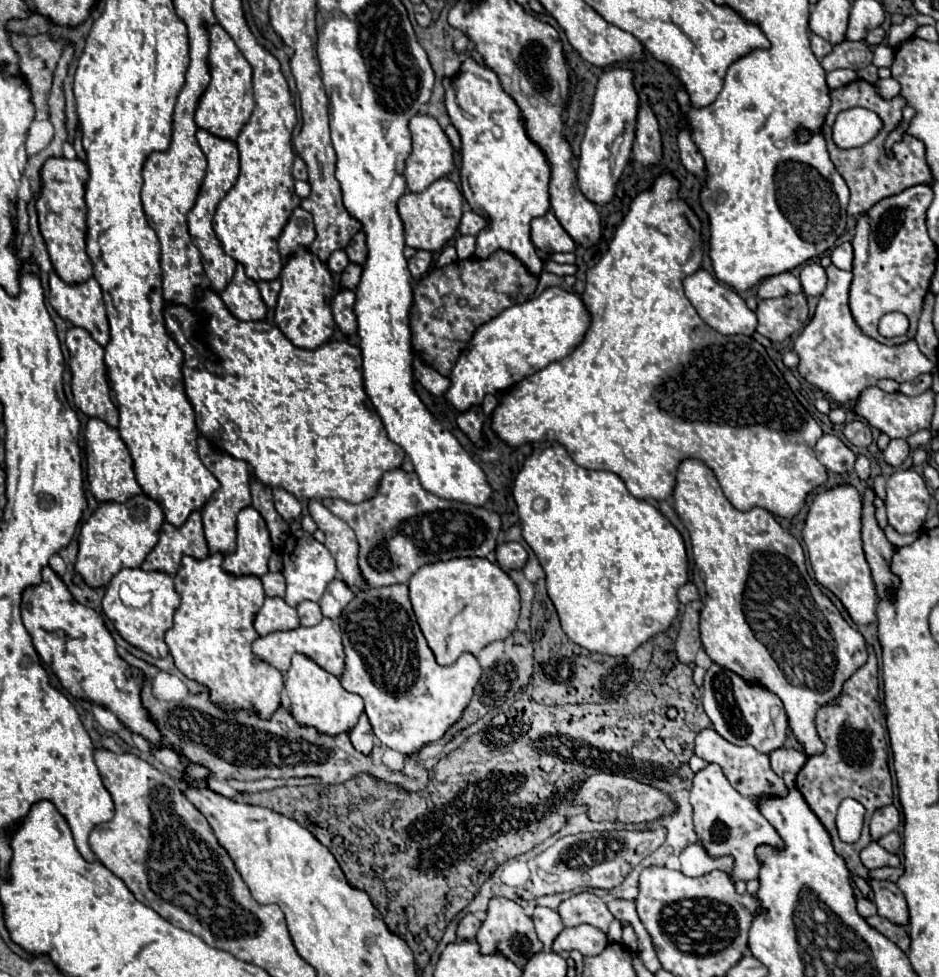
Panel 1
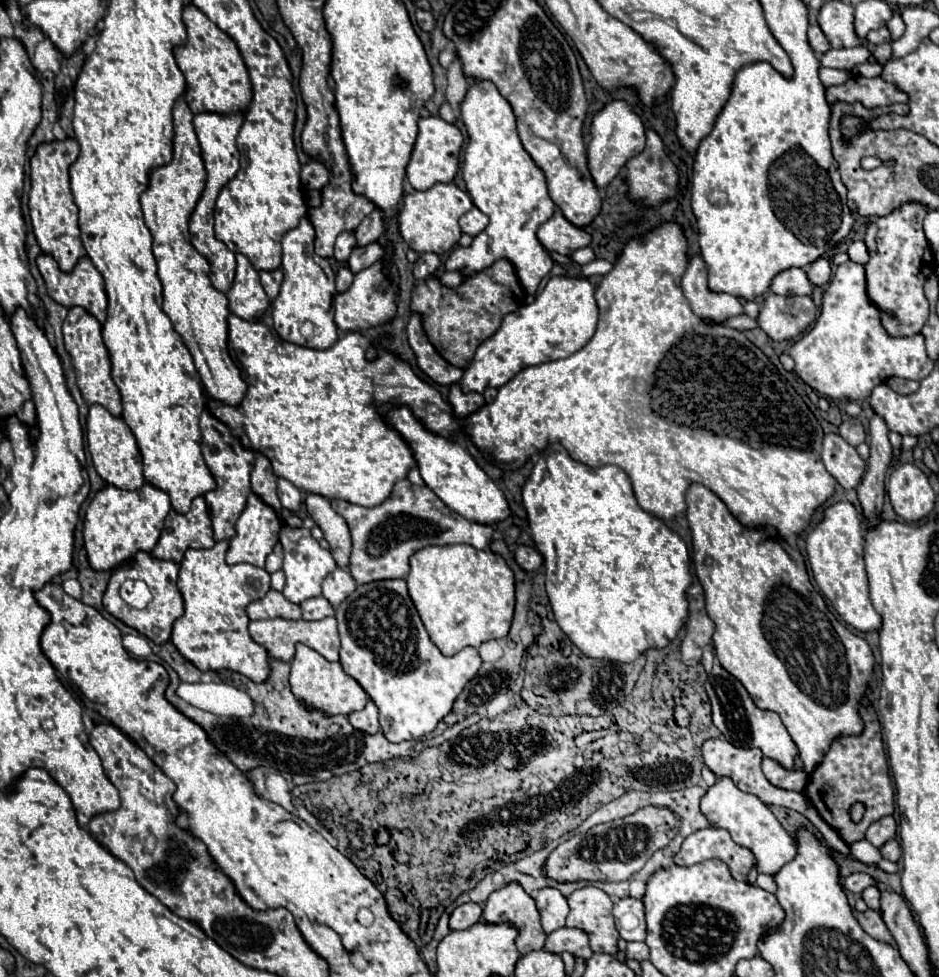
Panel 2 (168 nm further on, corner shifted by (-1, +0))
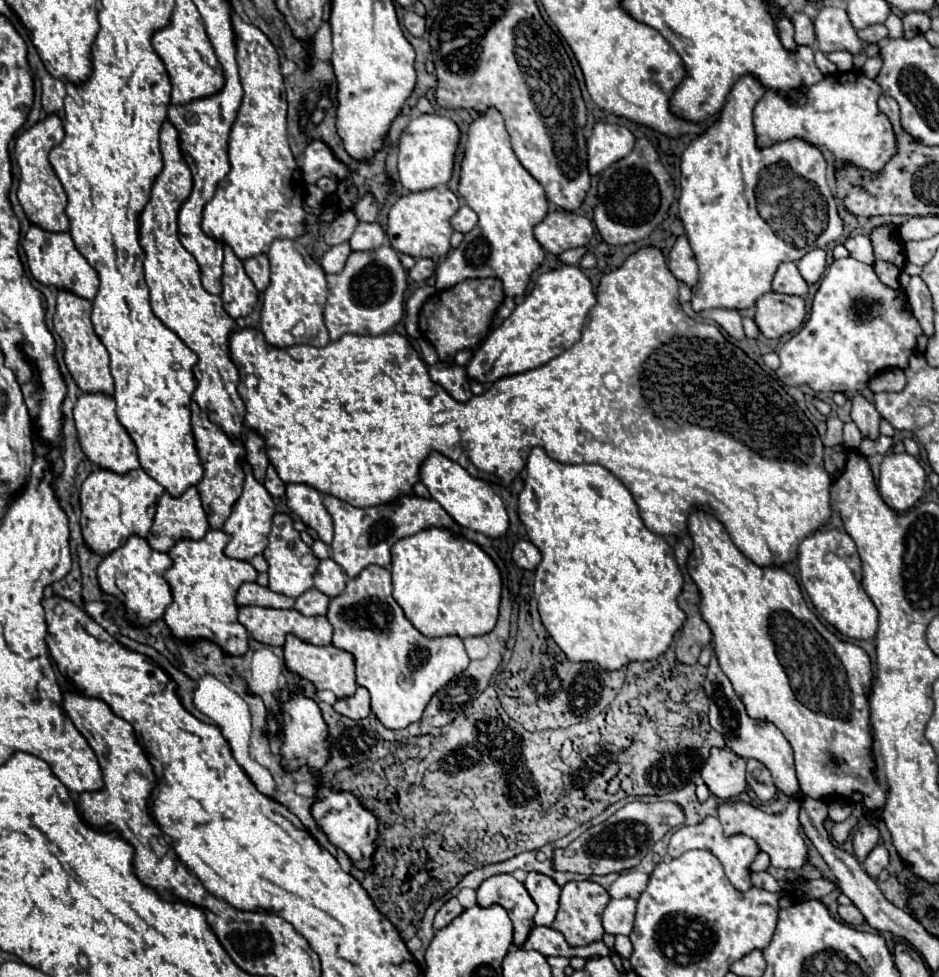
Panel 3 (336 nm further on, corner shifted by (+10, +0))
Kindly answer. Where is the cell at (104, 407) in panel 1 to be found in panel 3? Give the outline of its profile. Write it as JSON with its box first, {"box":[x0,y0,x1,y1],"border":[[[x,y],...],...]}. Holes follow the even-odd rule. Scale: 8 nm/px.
{"box":[54,289,114,395],"border":[[[60,289],[58,291],[58,307],[56,307],[56,315],[54,315],[54,329],[60,333],[60,337],[64,341],[64,361],[66,361],[70,375],[78,383],[78,387],[84,393],[102,391],[102,393],[112,395],[114,379],[112,379],[110,367],[108,367],[108,363],[110,363],[108,351],[92,327],[90,311],[92,311],[92,303],[88,299],[82,299],[72,291]]]}

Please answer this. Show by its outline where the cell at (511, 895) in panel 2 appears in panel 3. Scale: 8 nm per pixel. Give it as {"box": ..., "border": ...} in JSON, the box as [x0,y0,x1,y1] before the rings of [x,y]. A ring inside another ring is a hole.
{"box":[478,875,536,945],"border":[[[492,875],[478,887],[478,903],[488,907],[490,903],[502,905],[506,911],[512,911],[514,923],[514,945],[522,945],[534,927],[536,903],[528,895],[526,887],[516,881],[512,875]]]}

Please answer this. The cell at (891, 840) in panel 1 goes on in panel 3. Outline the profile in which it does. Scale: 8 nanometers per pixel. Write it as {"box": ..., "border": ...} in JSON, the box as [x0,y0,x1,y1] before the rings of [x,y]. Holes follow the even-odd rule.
{"box":[864,845,888,877],"border":[[[876,845],[872,851],[870,851],[870,855],[866,857],[866,861],[864,861],[864,869],[866,869],[866,873],[868,875],[872,875],[872,877],[876,877],[886,865],[888,865],[888,851],[882,847],[882,845]]]}

